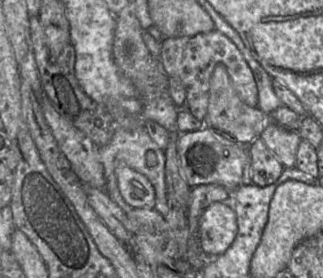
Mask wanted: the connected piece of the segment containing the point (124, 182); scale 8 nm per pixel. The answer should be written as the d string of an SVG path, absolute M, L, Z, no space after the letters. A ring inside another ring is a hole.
M118 165L115 175L120 194L126 203L133 208L155 209L155 188L144 175L125 165Z

